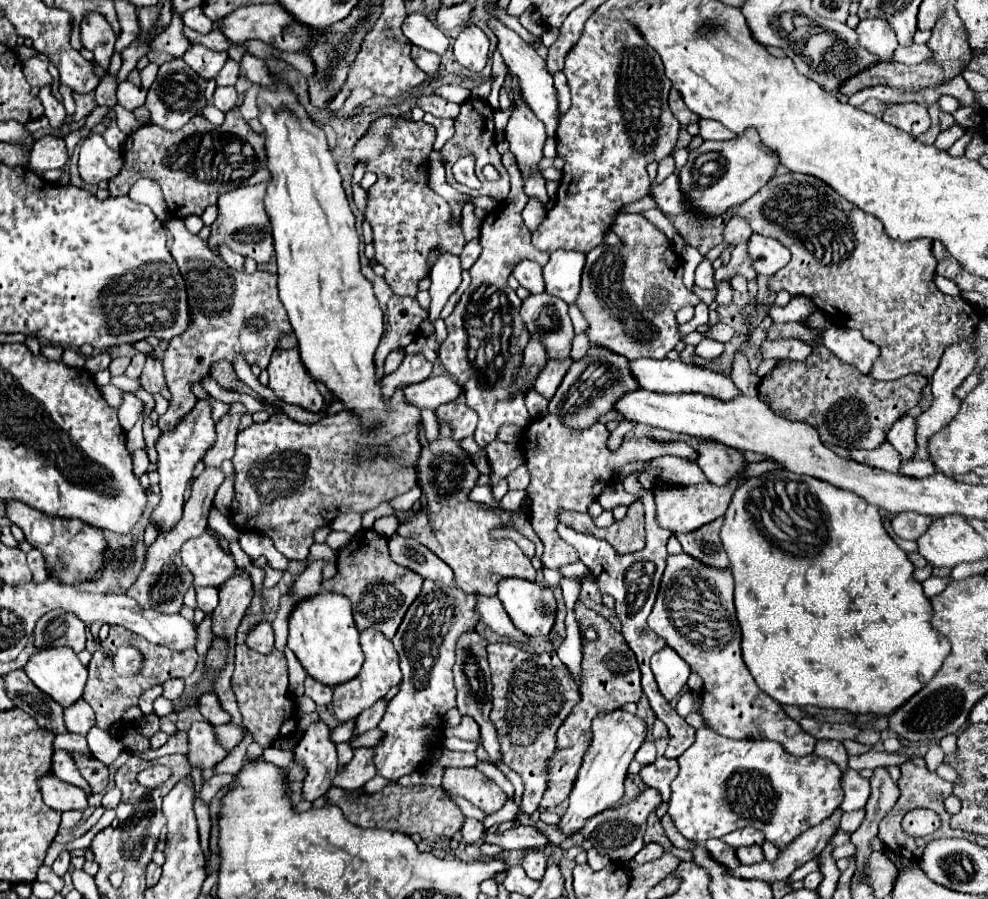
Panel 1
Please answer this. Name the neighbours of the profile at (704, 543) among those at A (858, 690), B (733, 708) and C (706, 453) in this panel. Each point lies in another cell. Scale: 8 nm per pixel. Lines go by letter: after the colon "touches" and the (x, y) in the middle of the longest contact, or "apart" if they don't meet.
A: touches (722, 544)
B: touches (702, 562)
C: apart

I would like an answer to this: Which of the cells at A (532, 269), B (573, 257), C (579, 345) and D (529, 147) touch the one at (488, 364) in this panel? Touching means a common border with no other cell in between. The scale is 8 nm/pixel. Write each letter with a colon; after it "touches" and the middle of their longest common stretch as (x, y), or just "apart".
A: touches (526, 259)
B: touches (548, 260)
C: apart
D: touches (516, 163)

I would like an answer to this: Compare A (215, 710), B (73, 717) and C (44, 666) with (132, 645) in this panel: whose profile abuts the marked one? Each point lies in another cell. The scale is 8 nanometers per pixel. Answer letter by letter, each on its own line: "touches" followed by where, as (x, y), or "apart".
A: apart
B: touches (91, 708)
C: touches (86, 680)

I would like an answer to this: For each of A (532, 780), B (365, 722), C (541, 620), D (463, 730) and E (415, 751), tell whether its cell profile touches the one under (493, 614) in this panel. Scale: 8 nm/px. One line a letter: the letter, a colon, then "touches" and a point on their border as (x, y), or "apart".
A: touches (514, 641)
B: apart
C: touches (509, 617)
D: apart
E: touches (475, 609)

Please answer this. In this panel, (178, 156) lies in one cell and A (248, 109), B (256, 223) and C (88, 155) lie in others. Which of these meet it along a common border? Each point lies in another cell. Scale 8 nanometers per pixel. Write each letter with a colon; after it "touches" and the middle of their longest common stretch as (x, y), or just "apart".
A: touches (240, 115)
B: touches (239, 187)
C: touches (120, 168)

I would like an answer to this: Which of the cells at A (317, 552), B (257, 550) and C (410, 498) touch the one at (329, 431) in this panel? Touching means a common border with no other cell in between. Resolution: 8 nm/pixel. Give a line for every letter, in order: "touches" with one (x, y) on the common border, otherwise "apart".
A: touches (309, 550)
B: touches (270, 539)
C: touches (403, 493)

